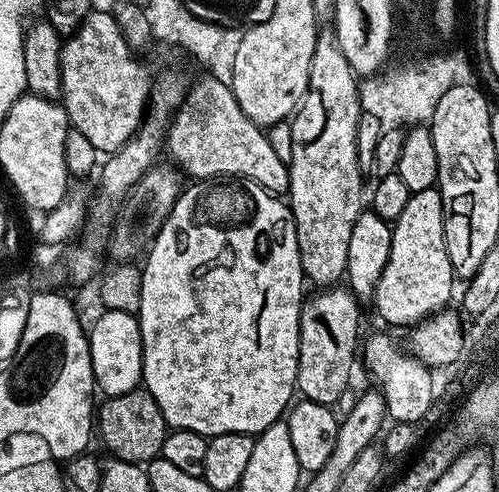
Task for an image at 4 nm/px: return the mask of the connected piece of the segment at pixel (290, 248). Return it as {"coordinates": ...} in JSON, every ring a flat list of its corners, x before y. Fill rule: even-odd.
{"coordinates":[[246,177,197,179,192,184,190,189,188,186,177,196,177,202,167,215,153,244,149,246,143,261,141,270,143,299,139,314,143,343,143,371,141,372,143,385,149,390,155,403,159,403,159,411,163,411,163,419,170,430,195,431,207,439,224,433,256,435,274,425,276,421,282,420,283,414,290,408,295,397,299,359,299,319,303,304,303,296,301,297,303,274,293,215,288,204,280,196,268,193,266,189,259,187,259,183,248,181]]}

